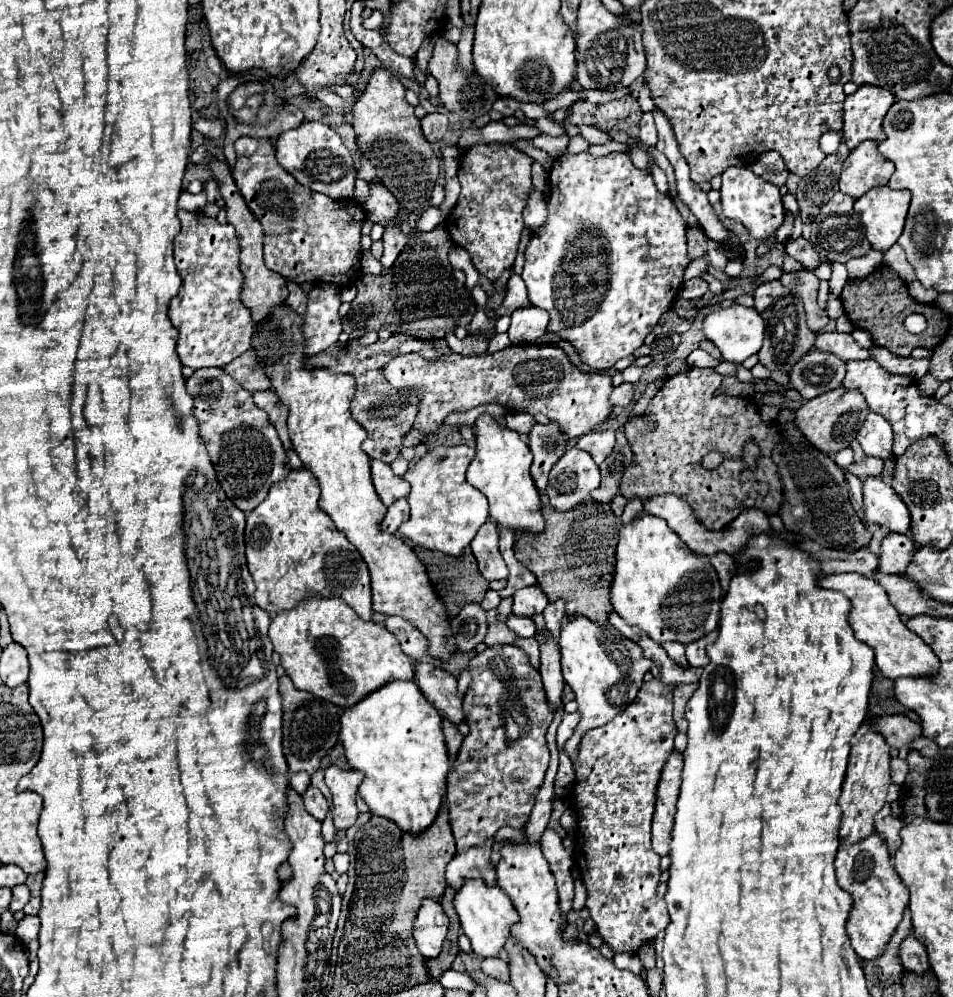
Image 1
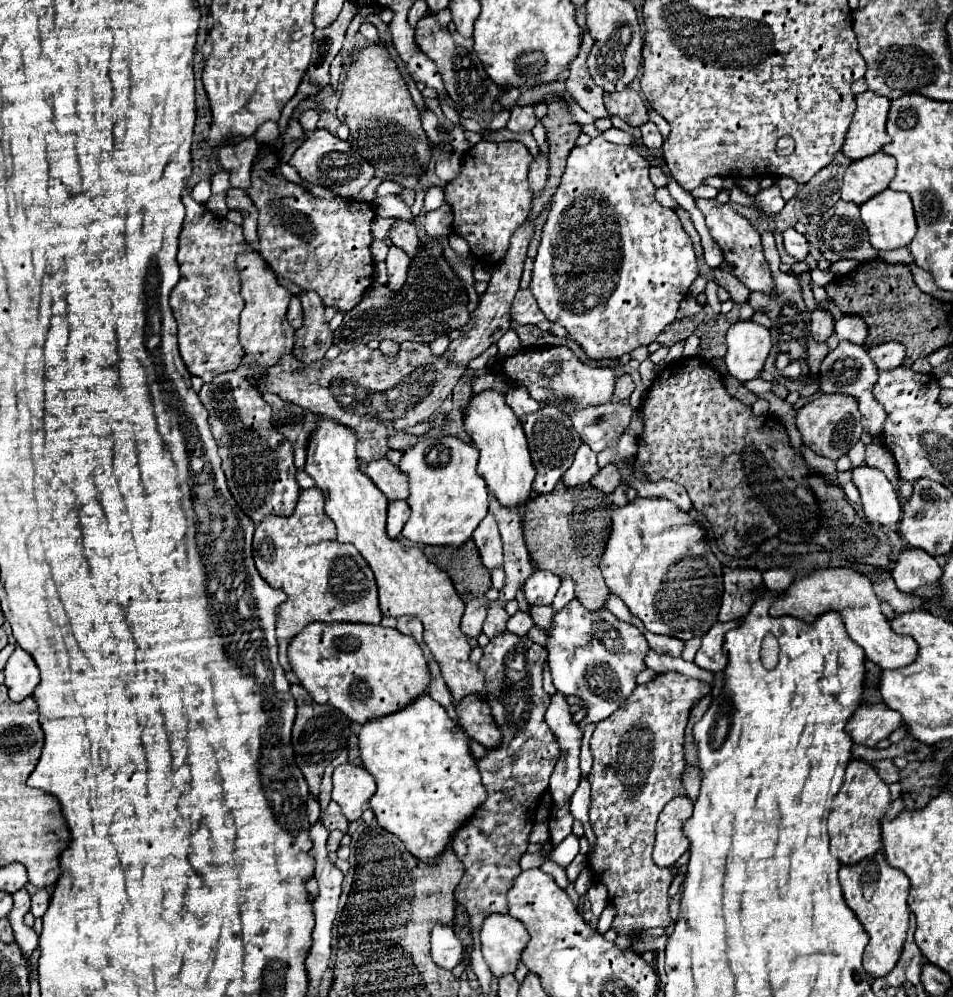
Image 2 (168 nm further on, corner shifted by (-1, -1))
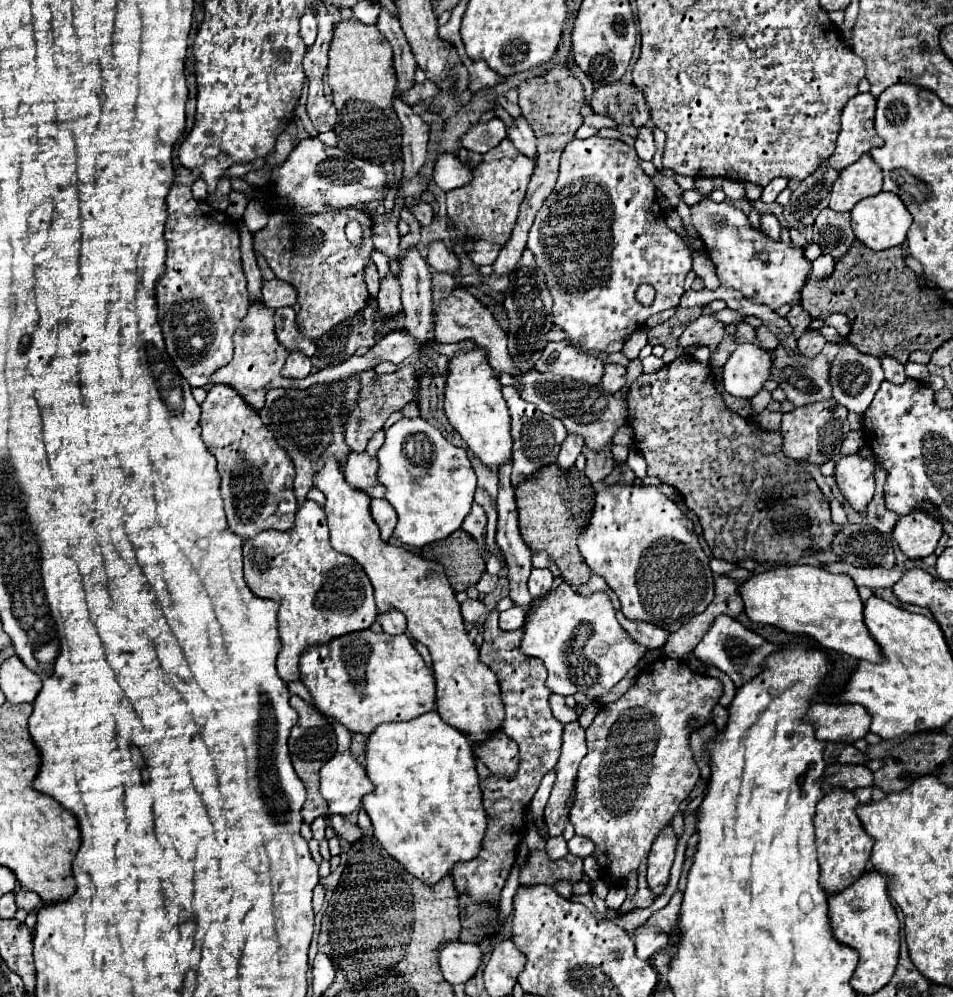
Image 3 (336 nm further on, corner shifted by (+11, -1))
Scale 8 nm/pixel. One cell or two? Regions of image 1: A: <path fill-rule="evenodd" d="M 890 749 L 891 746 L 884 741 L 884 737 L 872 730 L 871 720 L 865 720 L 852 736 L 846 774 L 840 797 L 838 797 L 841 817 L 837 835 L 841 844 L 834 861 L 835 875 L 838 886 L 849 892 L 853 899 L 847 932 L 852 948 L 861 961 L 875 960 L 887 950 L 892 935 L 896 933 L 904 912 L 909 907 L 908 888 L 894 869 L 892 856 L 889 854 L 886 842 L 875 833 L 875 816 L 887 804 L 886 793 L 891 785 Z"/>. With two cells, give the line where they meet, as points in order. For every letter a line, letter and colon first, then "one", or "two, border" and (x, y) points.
A: two, border (874, 833), (854, 844), (841, 843)

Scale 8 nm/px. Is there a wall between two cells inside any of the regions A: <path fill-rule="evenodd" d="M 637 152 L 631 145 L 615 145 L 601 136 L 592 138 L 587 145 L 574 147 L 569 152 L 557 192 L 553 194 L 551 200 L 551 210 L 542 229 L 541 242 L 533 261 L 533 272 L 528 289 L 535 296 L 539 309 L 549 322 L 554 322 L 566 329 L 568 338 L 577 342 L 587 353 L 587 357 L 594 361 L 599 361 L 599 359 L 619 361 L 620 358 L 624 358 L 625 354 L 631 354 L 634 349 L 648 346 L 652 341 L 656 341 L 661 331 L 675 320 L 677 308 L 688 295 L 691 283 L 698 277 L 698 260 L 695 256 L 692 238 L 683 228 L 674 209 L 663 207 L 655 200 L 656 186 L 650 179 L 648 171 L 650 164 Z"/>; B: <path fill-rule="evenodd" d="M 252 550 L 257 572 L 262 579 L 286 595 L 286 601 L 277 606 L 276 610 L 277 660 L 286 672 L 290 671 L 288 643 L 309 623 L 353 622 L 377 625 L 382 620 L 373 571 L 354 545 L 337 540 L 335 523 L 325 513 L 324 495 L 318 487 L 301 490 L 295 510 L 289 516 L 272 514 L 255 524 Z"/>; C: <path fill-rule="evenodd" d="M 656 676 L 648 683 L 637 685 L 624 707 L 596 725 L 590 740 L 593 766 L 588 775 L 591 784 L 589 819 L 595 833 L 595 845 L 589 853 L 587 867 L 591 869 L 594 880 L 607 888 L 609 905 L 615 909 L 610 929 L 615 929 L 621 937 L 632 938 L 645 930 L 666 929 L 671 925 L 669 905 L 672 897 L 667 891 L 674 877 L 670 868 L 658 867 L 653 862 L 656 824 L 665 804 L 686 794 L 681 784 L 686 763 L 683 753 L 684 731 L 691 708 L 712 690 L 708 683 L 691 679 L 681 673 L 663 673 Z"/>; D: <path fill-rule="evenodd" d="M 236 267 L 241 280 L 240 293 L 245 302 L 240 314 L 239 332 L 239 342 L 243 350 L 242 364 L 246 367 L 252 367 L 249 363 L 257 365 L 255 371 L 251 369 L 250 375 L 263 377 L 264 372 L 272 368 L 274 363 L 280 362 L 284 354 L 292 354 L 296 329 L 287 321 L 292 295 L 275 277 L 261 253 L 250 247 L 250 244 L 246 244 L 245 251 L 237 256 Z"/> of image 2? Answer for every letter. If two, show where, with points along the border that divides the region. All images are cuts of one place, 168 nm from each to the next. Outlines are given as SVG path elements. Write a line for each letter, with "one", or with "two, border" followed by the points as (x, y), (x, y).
A: one
B: one
C: one
D: one

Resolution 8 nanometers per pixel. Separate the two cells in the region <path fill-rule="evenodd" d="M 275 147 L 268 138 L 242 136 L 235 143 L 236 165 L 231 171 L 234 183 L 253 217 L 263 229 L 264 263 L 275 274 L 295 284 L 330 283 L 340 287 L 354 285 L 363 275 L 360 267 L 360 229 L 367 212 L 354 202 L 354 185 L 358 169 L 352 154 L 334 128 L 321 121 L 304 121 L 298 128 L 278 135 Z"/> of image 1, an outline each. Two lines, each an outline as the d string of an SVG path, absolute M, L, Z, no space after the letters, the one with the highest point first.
M304 121L298 128L283 131L278 136L275 146L276 158L280 166L292 174L300 184L335 200L354 198L354 182L358 169L352 154L334 128L321 121Z
M242 136L235 143L235 153L237 161L234 170L231 171L233 180L245 205L261 224L264 234L264 263L269 270L280 274L280 277L285 278L286 281L295 282L298 285L305 282L330 283L340 289L354 285L354 282L363 275L360 267L363 253L360 229L367 218L363 205L360 202L354 202L354 198L335 200L300 184L292 174L280 166L275 155L275 147L268 138Z

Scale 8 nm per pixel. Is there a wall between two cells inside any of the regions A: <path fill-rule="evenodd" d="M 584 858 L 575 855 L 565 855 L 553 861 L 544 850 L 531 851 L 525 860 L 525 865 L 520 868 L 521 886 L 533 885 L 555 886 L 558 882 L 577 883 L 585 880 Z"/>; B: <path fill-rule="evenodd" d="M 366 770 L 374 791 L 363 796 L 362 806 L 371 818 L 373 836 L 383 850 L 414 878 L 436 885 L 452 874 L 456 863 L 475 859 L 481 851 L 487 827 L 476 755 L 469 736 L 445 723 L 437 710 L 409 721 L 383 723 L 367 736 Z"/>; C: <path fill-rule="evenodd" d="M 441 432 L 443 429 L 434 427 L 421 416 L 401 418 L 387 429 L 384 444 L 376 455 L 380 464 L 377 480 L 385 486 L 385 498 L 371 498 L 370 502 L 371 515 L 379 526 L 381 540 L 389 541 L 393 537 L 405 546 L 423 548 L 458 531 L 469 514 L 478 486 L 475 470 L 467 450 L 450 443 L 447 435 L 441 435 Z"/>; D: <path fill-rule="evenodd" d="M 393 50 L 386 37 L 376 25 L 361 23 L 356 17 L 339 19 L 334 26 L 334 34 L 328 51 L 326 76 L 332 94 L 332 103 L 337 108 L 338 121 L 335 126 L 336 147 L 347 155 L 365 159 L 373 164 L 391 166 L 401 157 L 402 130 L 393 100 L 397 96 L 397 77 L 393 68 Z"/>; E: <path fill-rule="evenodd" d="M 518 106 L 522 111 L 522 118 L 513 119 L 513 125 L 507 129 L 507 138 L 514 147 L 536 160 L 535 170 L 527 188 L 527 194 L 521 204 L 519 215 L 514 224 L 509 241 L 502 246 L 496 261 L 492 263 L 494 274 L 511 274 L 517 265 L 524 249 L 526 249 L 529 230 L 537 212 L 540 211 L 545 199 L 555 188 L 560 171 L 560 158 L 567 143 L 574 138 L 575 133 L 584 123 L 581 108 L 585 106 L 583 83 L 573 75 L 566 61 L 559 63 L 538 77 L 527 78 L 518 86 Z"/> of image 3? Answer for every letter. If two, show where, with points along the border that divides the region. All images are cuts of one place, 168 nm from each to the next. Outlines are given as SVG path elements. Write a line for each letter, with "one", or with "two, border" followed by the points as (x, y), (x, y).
A: one
B: one
C: two, border (383, 498), (392, 506), (397, 515), (392, 536)
D: one
E: two, border (522, 118), (526, 120), (536, 139), (536, 159)

